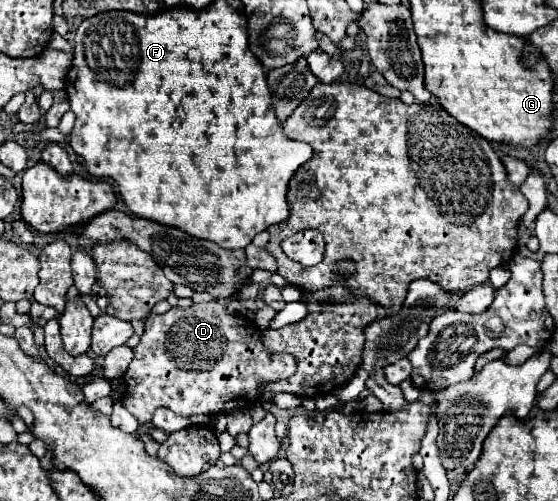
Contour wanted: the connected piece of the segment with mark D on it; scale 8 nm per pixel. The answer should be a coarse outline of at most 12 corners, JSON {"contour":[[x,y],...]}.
{"contour":[[223,302],[149,314],[121,404],[139,424],[251,408],[297,362]]}

